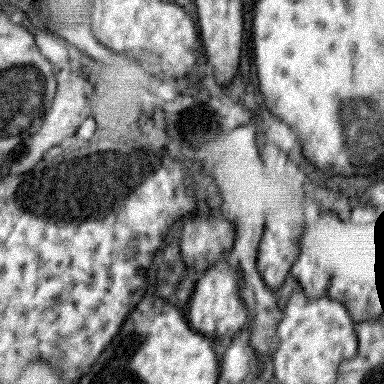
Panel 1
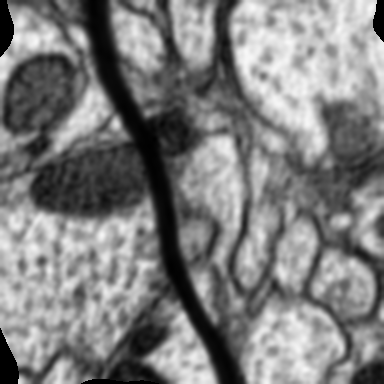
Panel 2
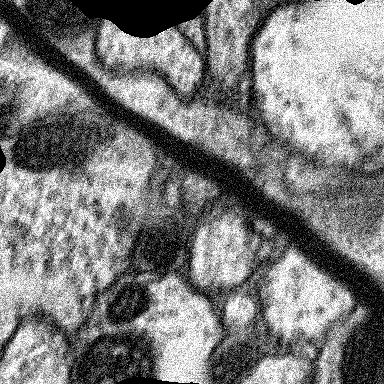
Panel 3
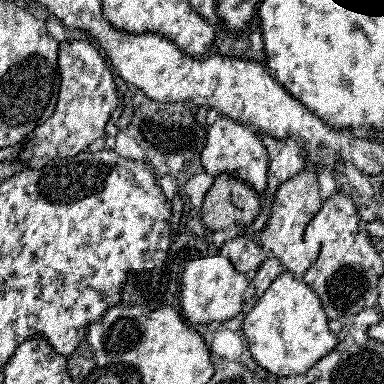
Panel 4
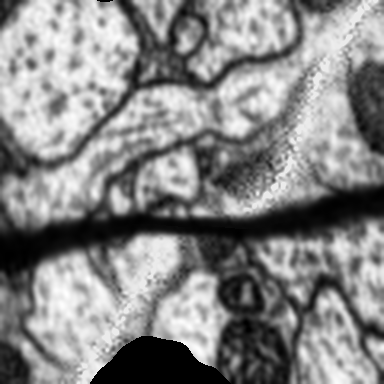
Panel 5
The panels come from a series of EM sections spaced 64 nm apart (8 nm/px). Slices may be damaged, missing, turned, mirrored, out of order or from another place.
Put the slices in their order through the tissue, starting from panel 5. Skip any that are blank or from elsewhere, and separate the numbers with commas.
5, 4, 3, 2, 1

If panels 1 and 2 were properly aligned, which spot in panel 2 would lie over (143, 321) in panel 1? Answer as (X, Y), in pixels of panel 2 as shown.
(161, 317)

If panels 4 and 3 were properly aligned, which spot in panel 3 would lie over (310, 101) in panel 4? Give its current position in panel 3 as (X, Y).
(299, 136)

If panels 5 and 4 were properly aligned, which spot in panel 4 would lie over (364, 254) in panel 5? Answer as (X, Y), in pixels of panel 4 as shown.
(1, 308)

